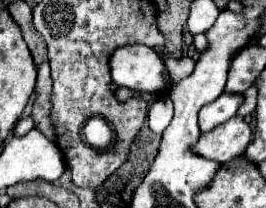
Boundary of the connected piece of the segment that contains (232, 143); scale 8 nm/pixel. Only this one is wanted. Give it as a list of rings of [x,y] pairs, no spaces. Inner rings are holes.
[[[234,116],[226,124],[214,128],[212,132],[202,134],[198,142],[192,146],[192,152],[214,162],[226,162],[228,158],[244,154],[250,140],[250,126],[240,116]]]

